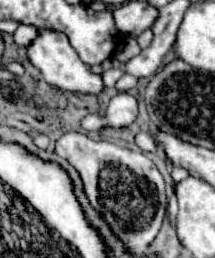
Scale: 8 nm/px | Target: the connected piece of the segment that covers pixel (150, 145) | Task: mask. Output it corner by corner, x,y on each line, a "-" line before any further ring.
140,132
140,134
136,136
136,144
138,144
142,150
146,150
146,152
156,152
156,142
154,142
154,138
152,138
148,132

